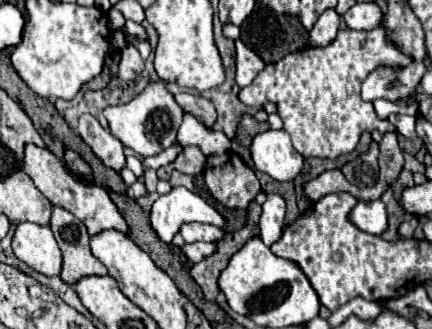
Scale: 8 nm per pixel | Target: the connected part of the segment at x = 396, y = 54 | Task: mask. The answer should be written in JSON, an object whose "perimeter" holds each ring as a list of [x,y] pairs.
{"perimeter":[[[342,29],[328,47],[306,47],[298,53],[290,53],[278,63],[266,65],[252,85],[240,89],[238,99],[256,109],[264,107],[266,101],[276,103],[284,129],[290,133],[294,149],[302,157],[336,159],[354,151],[364,131],[378,129],[382,135],[396,131],[390,121],[378,119],[372,103],[362,101],[360,85],[368,73],[378,67],[392,67],[398,71],[410,63],[412,59],[390,39],[388,29]]]}

